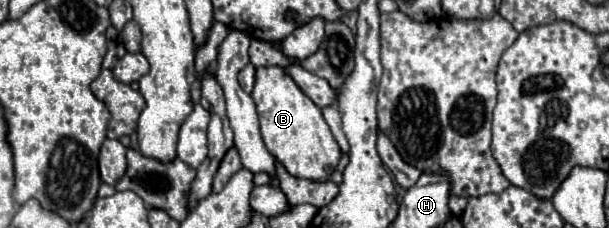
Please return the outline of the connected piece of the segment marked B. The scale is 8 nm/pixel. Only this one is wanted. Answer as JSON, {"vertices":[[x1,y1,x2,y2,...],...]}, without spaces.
{"vertices":[[281,66,257,68,253,100,257,104,257,114,261,122,261,134,267,150,277,162,295,178,305,178,311,182,329,182,331,174,337,170,341,150,333,138,327,122,323,120,321,108,307,98,301,88,283,74]]}

